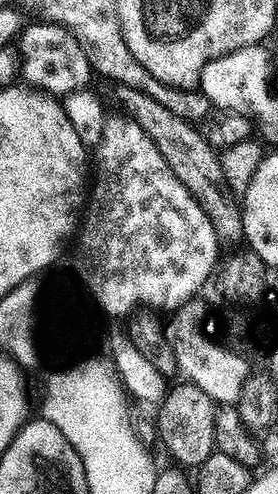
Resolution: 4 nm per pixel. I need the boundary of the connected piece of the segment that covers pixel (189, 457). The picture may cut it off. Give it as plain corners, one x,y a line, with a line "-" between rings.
181,380
178,386
170,385
166,389
164,400
159,403
156,410
157,434
170,456
174,458
170,458
174,463
185,468
196,468
202,466
207,456
214,454
217,445
215,440
217,406
211,400
211,396
203,392
203,388
188,380

